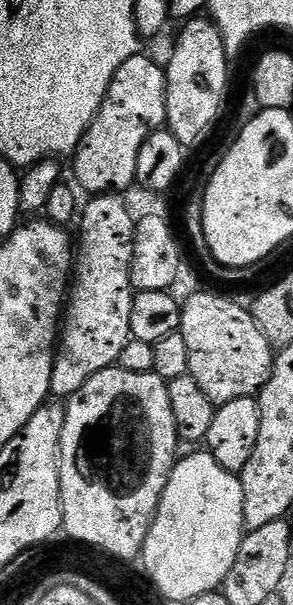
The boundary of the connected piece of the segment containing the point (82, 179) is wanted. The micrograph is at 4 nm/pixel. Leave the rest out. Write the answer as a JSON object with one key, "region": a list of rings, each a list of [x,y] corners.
{"region":[[[146,54],[129,58],[129,62],[113,74],[113,82],[98,114],[73,153],[74,183],[87,194],[126,193],[126,188],[136,183],[137,154],[141,154],[141,146],[145,146],[152,132],[160,131],[166,122],[167,74],[164,65],[150,60]]]}

